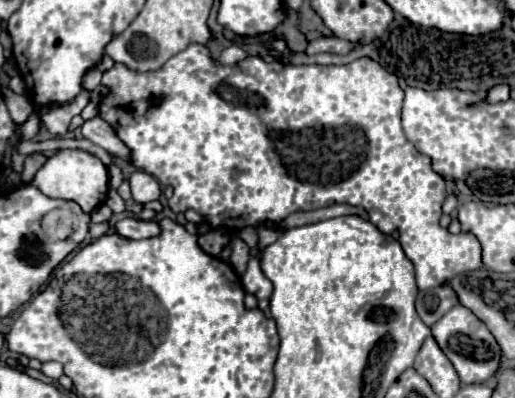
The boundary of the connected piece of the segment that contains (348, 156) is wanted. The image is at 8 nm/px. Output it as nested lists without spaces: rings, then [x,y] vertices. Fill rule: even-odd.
[[[196,43],[190,45],[188,49],[184,49],[182,53],[174,55],[172,59],[166,61],[166,65],[160,71],[146,71],[146,73],[134,73],[128,71],[124,65],[116,63],[114,69],[106,71],[102,77],[102,83],[106,87],[110,87],[110,95],[106,95],[100,103],[100,117],[106,119],[112,129],[118,133],[118,137],[130,147],[132,151],[132,161],[136,169],[144,169],[146,173],[150,173],[152,177],[156,177],[162,185],[172,185],[176,191],[176,199],[170,199],[168,205],[174,213],[184,213],[186,209],[194,209],[200,213],[202,223],[196,225],[198,233],[208,233],[214,229],[226,229],[226,231],[240,231],[244,227],[254,227],[258,233],[258,255],[262,253],[262,249],[270,243],[274,243],[282,231],[280,229],[272,229],[266,227],[264,223],[282,223],[290,213],[294,211],[312,211],[312,209],[320,209],[320,207],[328,207],[334,203],[348,203],[354,207],[362,207],[368,211],[370,221],[386,235],[390,233],[398,233],[398,241],[404,249],[404,253],[410,257],[410,261],[414,263],[416,269],[416,283],[418,289],[430,289],[430,287],[438,287],[448,283],[452,277],[466,273],[466,271],[474,271],[474,269],[482,269],[482,247],[480,241],[472,235],[472,233],[456,233],[452,235],[448,229],[440,227],[440,217],[442,217],[442,203],[446,199],[446,183],[440,175],[436,175],[432,171],[430,159],[426,155],[420,155],[412,143],[404,137],[402,125],[400,125],[400,109],[402,109],[402,99],[404,99],[404,91],[398,85],[398,77],[384,71],[384,67],[380,67],[376,61],[362,57],[356,59],[348,65],[288,65],[288,63],[280,63],[280,61],[272,61],[266,63],[260,57],[252,57],[248,55],[246,59],[242,59],[238,65],[234,67],[224,67],[220,63],[216,63],[208,51],[200,49],[196,51]],[[154,93],[160,93],[164,97],[162,103],[156,103],[152,99]]]

